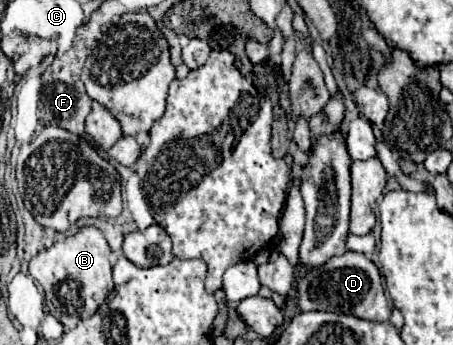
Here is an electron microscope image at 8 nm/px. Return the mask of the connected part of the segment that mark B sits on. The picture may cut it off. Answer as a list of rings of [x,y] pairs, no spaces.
[[[83,226],[79,232],[41,250],[29,262],[29,274],[43,286],[49,312],[65,326],[75,328],[79,320],[93,316],[113,290],[111,278],[111,248],[101,230]]]

